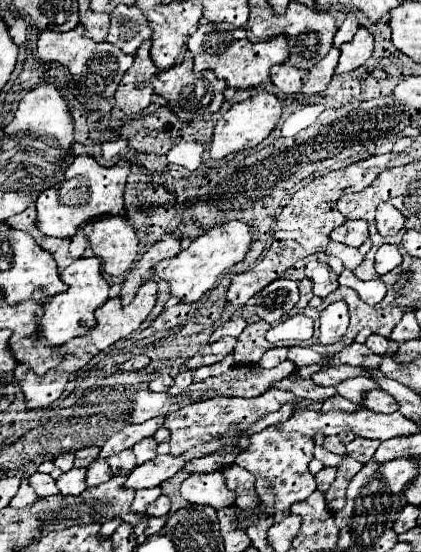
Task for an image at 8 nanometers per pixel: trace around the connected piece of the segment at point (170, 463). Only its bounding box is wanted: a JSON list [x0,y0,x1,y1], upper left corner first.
[125,439,221,489]

